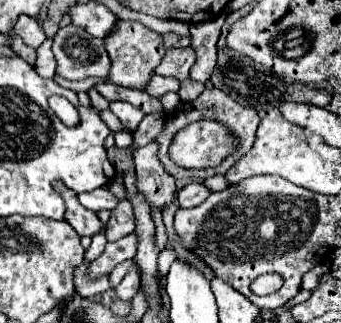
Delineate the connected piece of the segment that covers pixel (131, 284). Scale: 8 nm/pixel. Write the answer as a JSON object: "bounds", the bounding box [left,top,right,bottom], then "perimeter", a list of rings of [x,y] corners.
{"bounds":[115,263,141,299],"perimeter":[[[133,263],[131,269],[127,271],[127,275],[123,277],[123,281],[115,287],[115,291],[117,291],[117,295],[121,299],[133,299],[135,293],[139,291],[139,285],[141,285],[141,281],[139,281],[139,267],[135,267],[135,263]]]}

